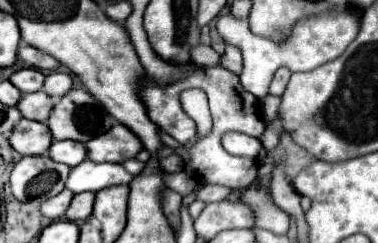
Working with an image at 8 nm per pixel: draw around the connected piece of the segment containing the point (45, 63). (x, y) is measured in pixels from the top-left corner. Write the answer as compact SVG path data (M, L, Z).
M21 45L17 51L17 57L23 59L29 67L35 67L41 71L55 71L57 69L57 61L51 55L43 53L31 45Z

